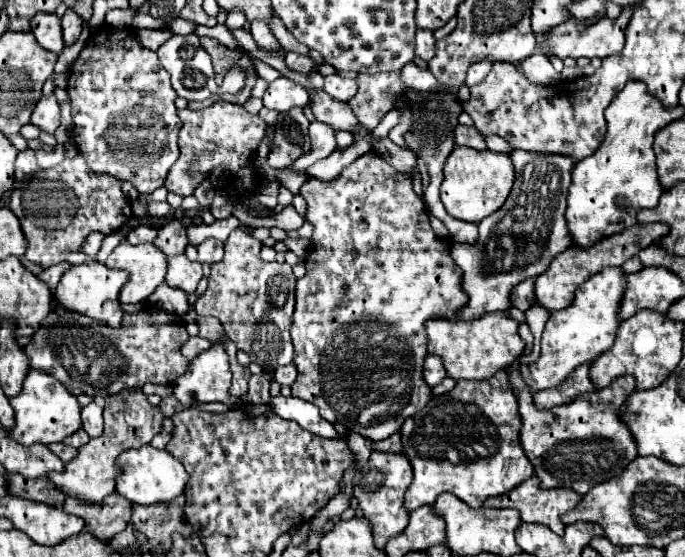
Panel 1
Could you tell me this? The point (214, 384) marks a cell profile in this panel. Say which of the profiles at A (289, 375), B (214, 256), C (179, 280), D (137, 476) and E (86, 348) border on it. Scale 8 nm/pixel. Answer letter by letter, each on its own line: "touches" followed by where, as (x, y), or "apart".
A: apart
B: apart
C: apart
D: apart
E: touches (182, 374)

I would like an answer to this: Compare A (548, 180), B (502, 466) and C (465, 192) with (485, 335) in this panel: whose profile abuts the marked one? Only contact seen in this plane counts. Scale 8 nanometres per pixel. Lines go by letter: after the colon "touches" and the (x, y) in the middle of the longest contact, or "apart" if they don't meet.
A: touches (479, 316)
B: touches (483, 379)
C: apart

